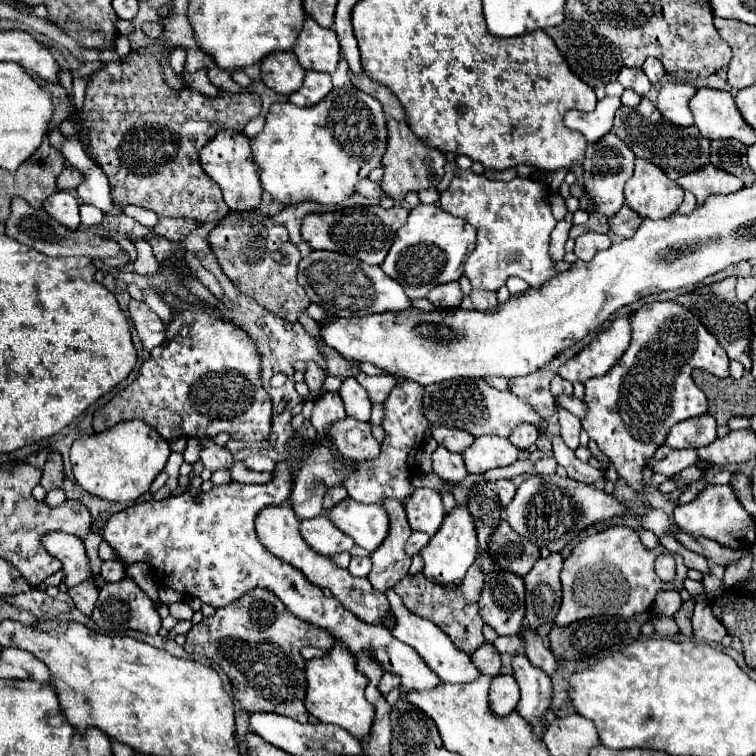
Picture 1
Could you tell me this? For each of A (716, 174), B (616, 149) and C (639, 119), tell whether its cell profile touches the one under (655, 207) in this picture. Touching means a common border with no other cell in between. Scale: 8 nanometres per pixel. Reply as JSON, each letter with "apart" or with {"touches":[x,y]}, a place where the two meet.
{"A":{"touches":[679,185]},"B":{"touches":[630,178]},"C":{"touches":[657,166]}}

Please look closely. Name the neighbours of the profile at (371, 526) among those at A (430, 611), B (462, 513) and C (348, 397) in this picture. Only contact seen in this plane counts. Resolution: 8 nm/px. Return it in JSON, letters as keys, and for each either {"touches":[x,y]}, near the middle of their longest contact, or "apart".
{"A":"apart","B":"apart","C":"apart"}

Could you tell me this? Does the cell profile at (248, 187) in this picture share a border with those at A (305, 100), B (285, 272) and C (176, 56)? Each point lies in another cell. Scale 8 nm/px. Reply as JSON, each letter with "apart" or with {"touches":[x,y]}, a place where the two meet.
{"A":"apart","B":{"touches":[244,210]},"C":"apart"}

